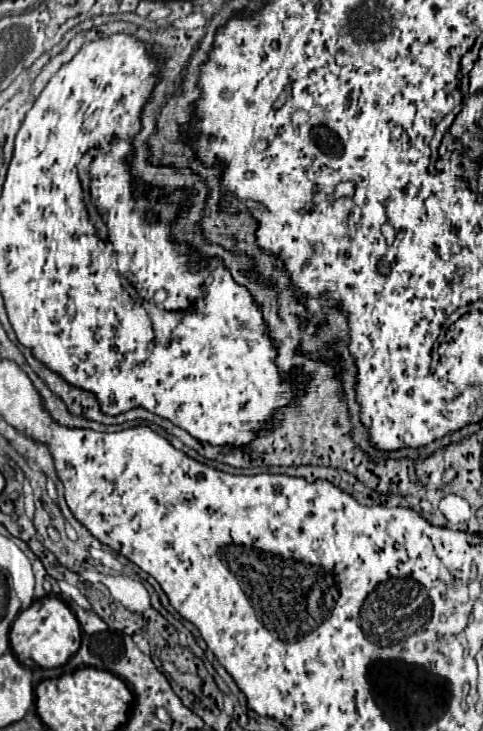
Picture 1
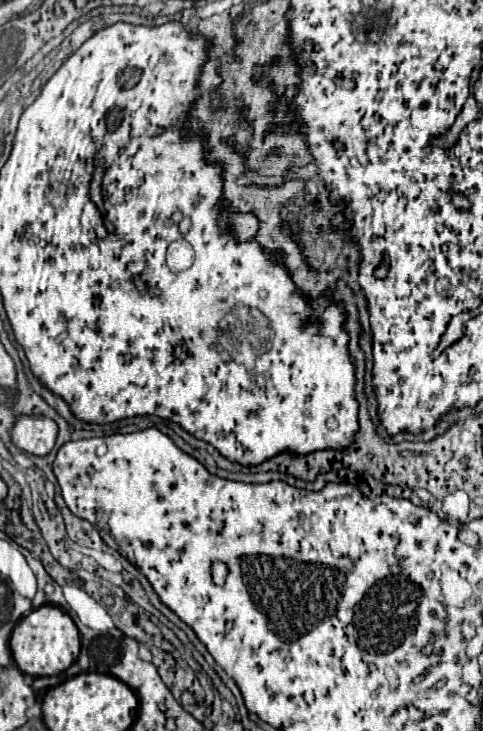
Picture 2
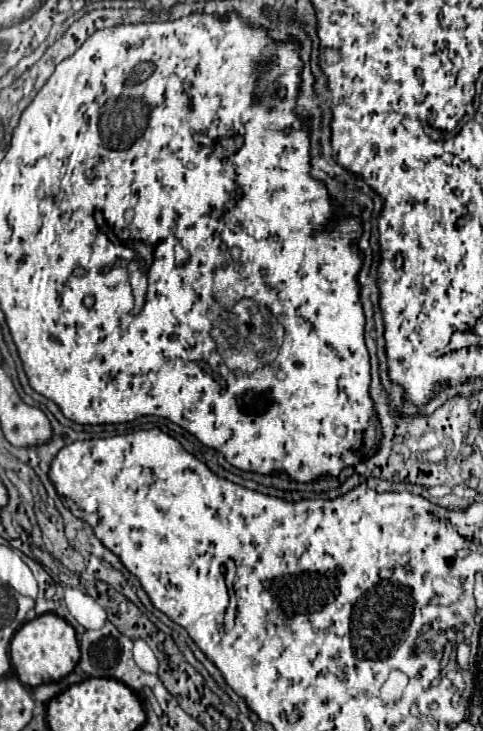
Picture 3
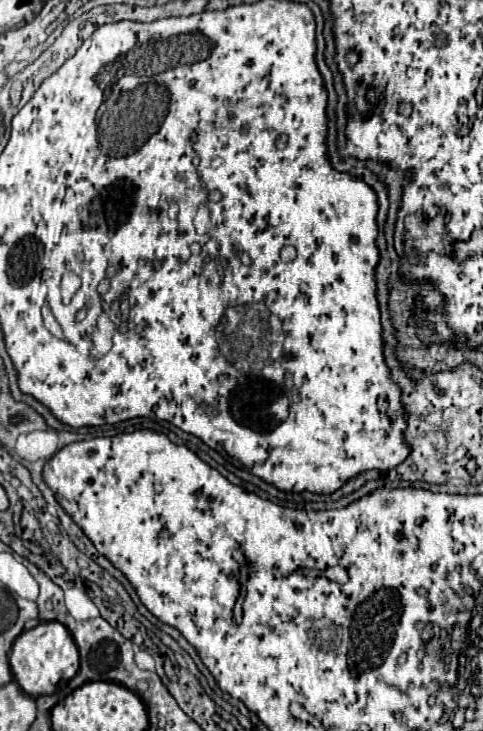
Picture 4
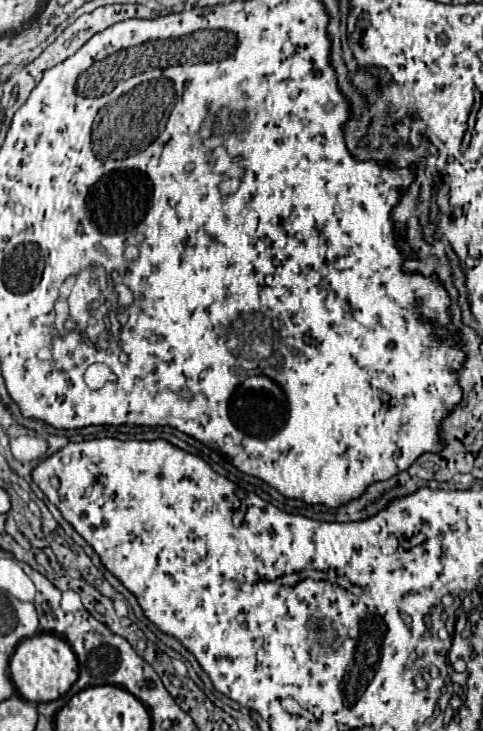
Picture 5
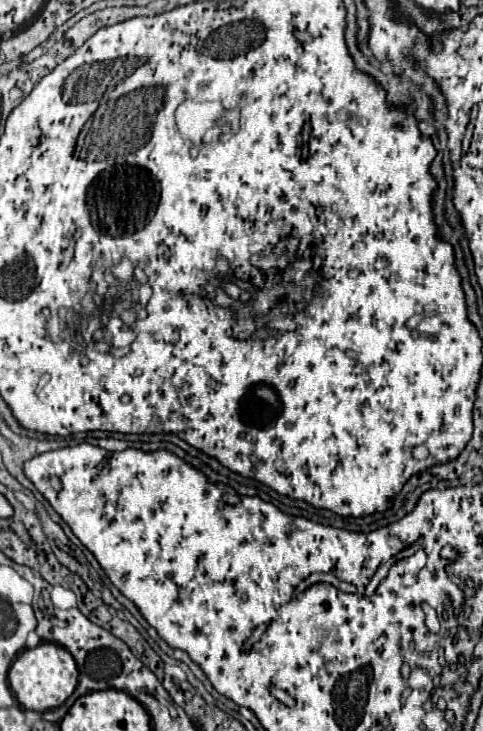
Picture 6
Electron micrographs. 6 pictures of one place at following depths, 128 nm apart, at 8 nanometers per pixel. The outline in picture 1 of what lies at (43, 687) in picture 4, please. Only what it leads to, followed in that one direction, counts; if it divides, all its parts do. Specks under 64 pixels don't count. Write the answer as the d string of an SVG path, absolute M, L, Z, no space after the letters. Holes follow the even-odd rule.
M46 594L22 610L10 630L10 648L30 668L62 666L80 648L80 624L70 606L60 596Z

